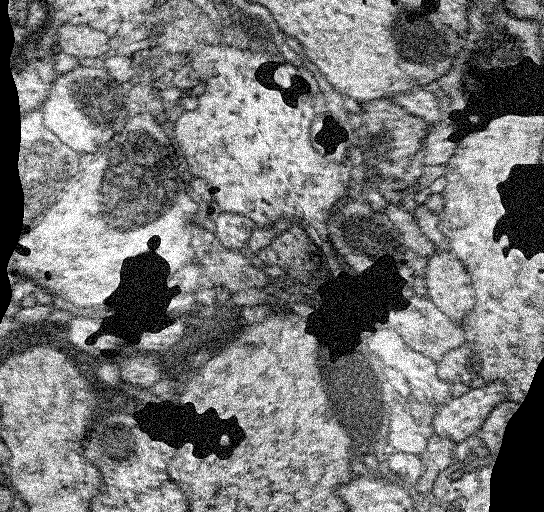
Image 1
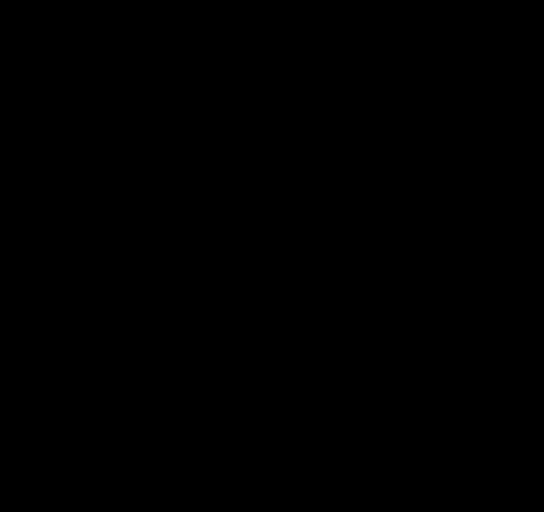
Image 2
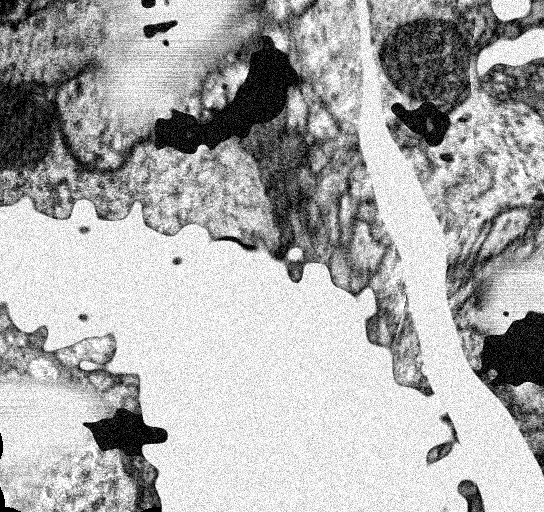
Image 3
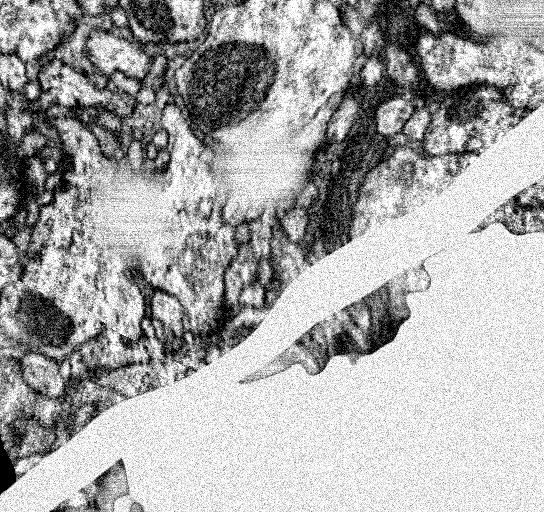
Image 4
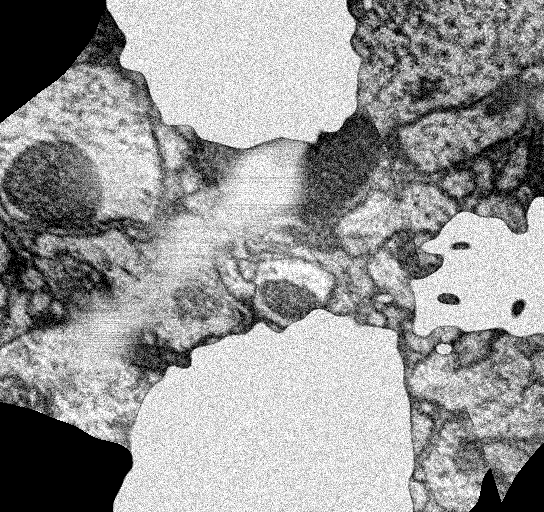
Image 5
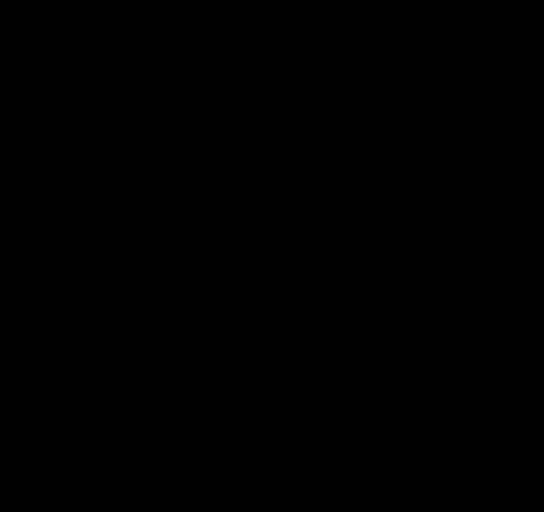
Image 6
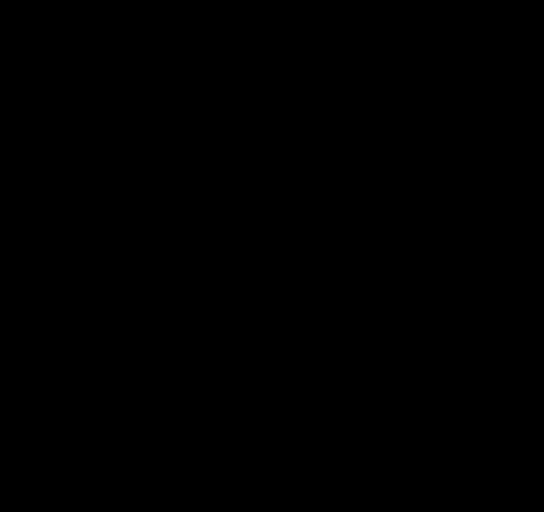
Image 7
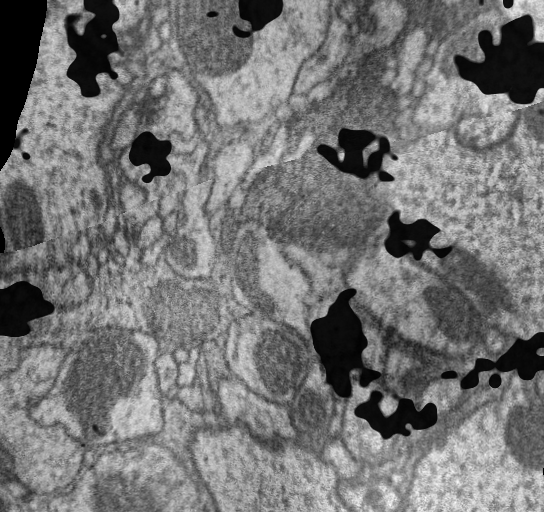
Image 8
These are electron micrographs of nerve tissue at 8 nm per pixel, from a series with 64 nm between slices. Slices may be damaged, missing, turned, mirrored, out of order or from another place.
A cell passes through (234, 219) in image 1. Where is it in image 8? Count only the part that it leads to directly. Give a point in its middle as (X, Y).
(192, 253)

